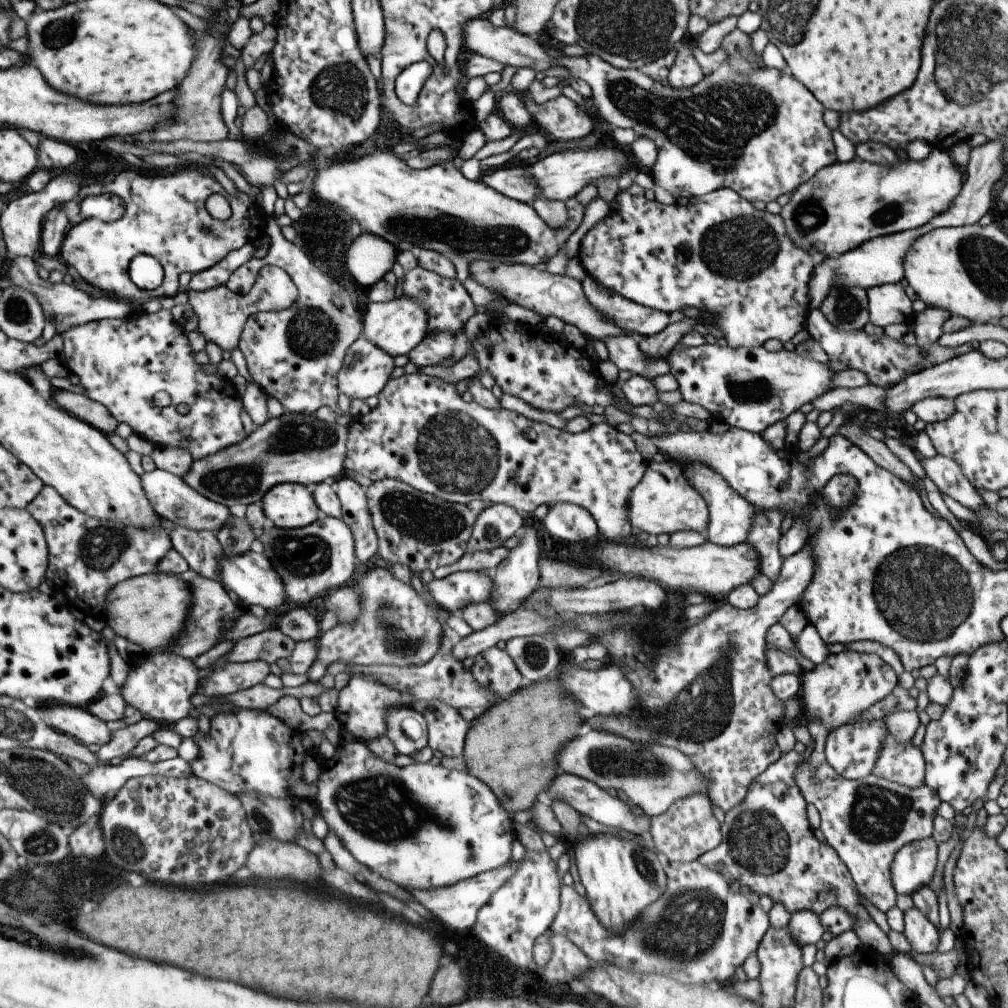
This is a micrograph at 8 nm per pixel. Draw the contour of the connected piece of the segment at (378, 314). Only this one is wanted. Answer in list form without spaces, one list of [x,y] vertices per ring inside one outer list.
[[[404,294],[401,298],[387,302],[369,303],[365,313],[362,314],[362,322],[362,336],[392,357],[408,356],[424,340],[429,328],[429,317],[424,308],[416,300]]]

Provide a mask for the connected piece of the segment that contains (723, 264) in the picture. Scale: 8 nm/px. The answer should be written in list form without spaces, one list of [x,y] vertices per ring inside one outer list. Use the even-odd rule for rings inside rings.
[[[637,187],[618,192],[610,203],[611,214],[582,238],[578,258],[586,273],[623,298],[664,314],[688,307],[711,313],[713,324],[726,339],[728,348],[763,347],[769,339],[785,343],[806,330],[808,284],[816,264],[808,251],[792,244],[781,216],[756,210],[728,188],[690,199],[686,206],[666,206],[647,200]]]

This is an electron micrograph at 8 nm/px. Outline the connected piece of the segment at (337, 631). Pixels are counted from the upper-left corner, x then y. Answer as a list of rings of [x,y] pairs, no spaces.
[[[374,568],[358,580],[354,586],[357,592],[361,614],[353,626],[350,623],[338,623],[335,628],[320,634],[320,652],[309,668],[308,682],[316,683],[326,674],[326,668],[333,662],[351,661],[357,665],[395,665],[396,667],[421,666],[431,662],[438,653],[443,638],[443,625],[440,612],[444,608],[434,603],[433,598],[422,598],[410,584],[400,582],[393,572],[386,568]]]

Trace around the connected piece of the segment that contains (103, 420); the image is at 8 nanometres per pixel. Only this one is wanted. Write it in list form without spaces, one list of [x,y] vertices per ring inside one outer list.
[[[55,389],[52,402],[61,410],[96,428],[106,436],[113,435],[118,426],[118,422],[108,411],[108,408],[86,398],[84,394]]]

